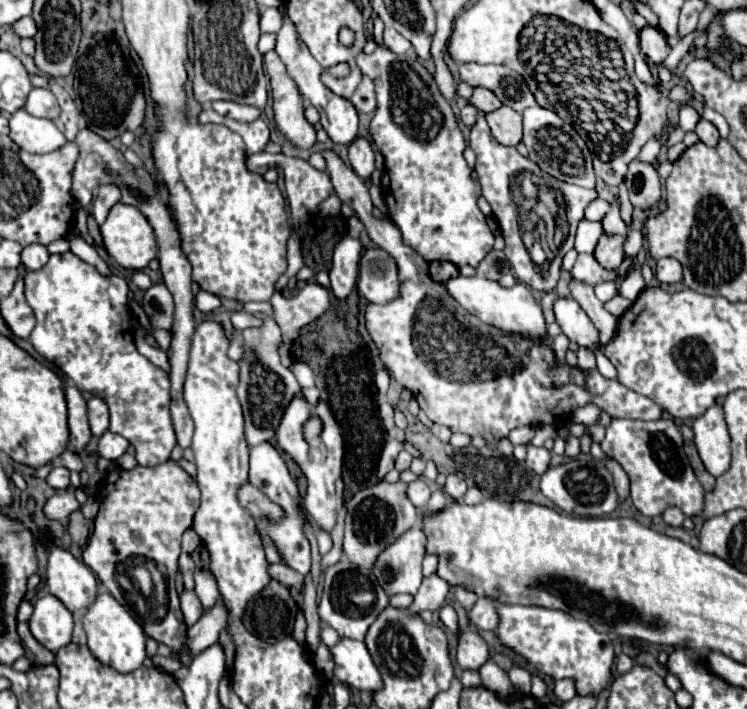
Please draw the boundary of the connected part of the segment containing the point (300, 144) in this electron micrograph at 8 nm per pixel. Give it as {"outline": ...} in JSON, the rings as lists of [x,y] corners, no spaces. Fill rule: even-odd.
{"outline":[[[271,50],[263,56],[265,70],[271,78],[273,90],[273,114],[279,132],[297,148],[309,150],[315,144],[315,130],[303,116],[303,98],[289,78],[285,64]]]}

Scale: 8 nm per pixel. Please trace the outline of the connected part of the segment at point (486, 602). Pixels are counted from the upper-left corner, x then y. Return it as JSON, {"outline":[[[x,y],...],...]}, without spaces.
{"outline":[[[479,598],[477,604],[471,610],[469,624],[475,630],[493,630],[497,626],[497,622],[499,622],[497,602],[491,600],[491,598]]]}

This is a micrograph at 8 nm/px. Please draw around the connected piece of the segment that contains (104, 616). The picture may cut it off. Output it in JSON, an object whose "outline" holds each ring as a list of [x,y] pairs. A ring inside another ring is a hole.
{"outline":[[[101,592],[95,598],[95,602],[91,604],[91,608],[87,610],[83,628],[85,628],[85,634],[87,634],[87,646],[89,646],[89,650],[103,664],[115,668],[121,674],[137,670],[143,664],[143,660],[147,658],[143,628],[131,618],[131,614],[109,592]]]}

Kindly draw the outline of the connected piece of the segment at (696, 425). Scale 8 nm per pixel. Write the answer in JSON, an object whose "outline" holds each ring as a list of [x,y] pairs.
{"outline":[[[713,404],[703,416],[699,416],[693,422],[693,432],[695,432],[695,446],[705,464],[705,470],[715,478],[727,472],[731,462],[731,448],[729,448],[731,440],[723,416],[723,406]]]}

